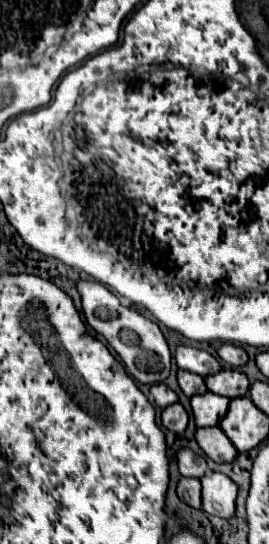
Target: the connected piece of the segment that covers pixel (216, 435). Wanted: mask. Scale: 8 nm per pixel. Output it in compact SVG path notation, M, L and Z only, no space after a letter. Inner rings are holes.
M202 427L196 431L196 443L200 449L216 463L230 463L236 459L238 451L232 441L224 435L220 427Z

